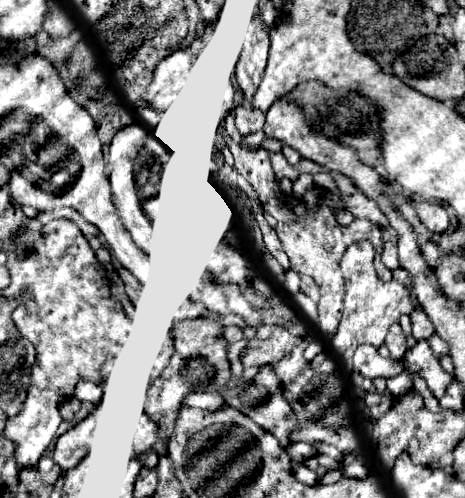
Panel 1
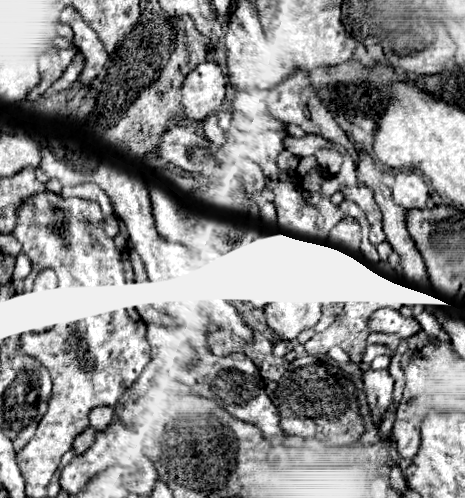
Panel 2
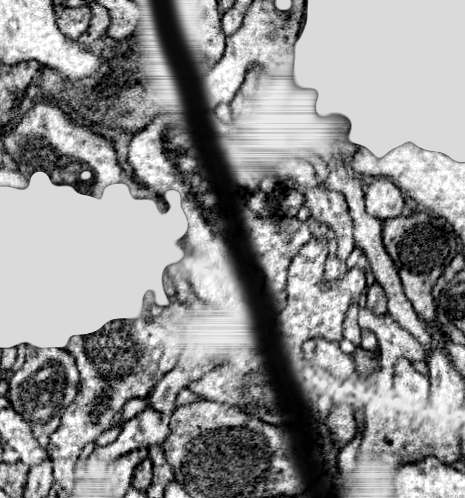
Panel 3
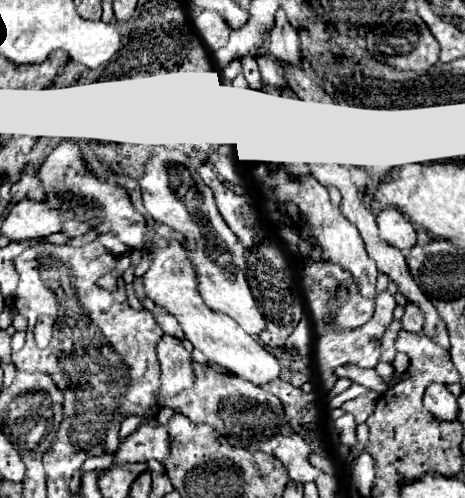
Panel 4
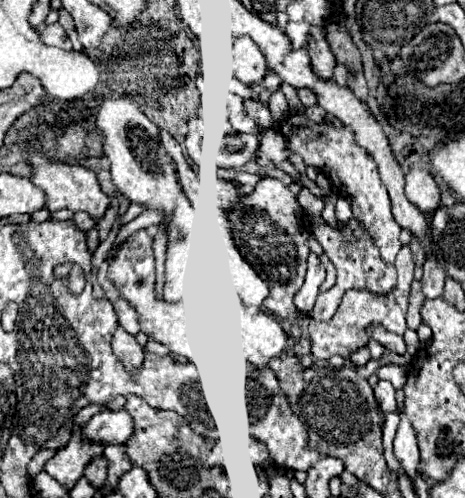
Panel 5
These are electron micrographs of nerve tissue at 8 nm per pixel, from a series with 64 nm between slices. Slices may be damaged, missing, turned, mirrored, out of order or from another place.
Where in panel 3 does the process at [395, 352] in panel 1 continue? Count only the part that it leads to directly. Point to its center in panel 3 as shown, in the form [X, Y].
[351, 320]

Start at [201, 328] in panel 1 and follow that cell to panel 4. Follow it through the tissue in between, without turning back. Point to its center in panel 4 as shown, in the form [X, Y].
[176, 360]

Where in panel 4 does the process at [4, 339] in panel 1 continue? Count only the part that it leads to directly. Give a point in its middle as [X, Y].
[30, 411]

